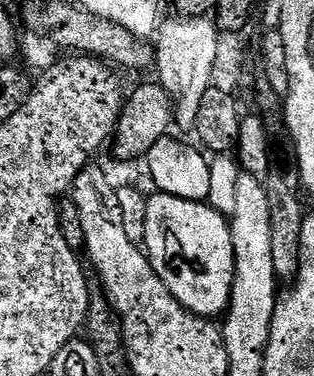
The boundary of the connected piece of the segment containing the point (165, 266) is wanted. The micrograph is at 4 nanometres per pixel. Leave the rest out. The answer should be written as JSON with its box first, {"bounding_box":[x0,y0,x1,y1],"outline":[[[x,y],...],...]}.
{"bounding_box":[143,193,235,317],"outline":[[[155,193],[147,200],[143,243],[147,258],[150,259],[157,276],[185,309],[204,317],[222,316],[226,312],[235,276],[235,258],[228,216],[215,211],[207,201],[198,203],[181,197]]]}

